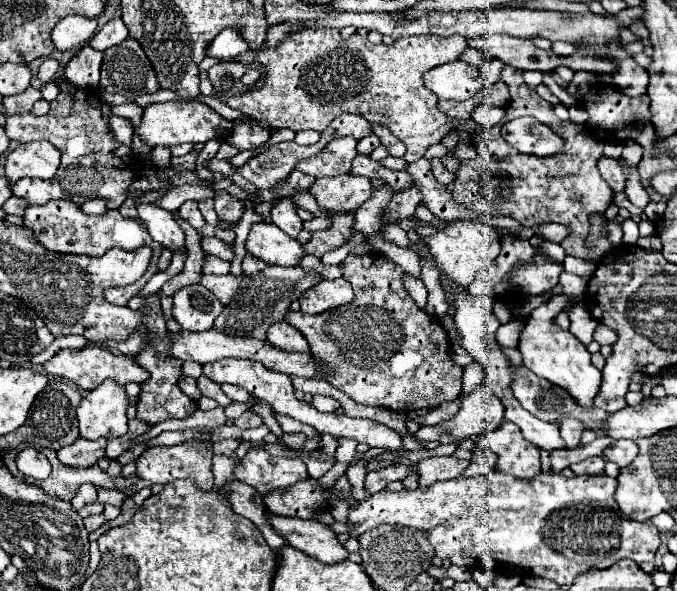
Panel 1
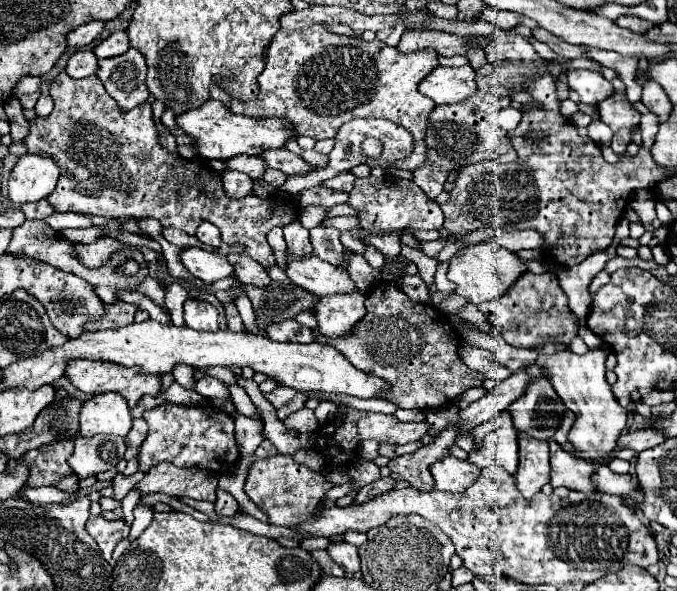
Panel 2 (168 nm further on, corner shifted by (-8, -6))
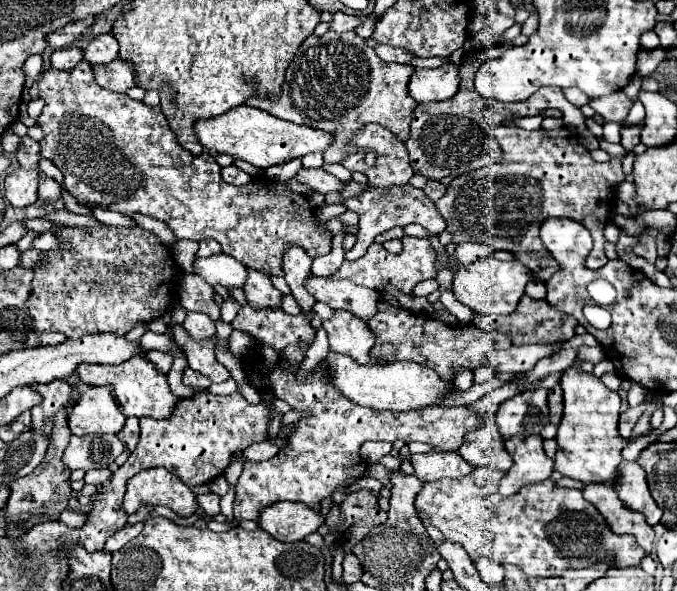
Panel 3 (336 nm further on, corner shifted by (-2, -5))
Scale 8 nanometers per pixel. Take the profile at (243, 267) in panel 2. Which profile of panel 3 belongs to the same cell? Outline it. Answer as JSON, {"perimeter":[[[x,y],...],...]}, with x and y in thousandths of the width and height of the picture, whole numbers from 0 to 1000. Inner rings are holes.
{"perimeter":[[[365,453],[365,477],[359,481],[362,504],[374,521],[409,521],[415,514],[415,494],[400,481],[397,467]]]}

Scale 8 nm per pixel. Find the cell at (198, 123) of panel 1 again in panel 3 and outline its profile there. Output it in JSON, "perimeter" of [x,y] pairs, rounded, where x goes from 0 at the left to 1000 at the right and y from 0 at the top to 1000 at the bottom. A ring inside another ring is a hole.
{"perimeter":[[[362,176],[318,200],[297,200],[285,213],[294,240],[306,254],[315,254],[321,261],[338,261],[341,267],[362,271],[388,288],[406,277],[418,277],[430,267],[451,264],[456,257],[477,257],[492,237],[486,223],[465,220],[456,213],[442,213],[442,210],[415,203],[391,186],[371,183]]]}

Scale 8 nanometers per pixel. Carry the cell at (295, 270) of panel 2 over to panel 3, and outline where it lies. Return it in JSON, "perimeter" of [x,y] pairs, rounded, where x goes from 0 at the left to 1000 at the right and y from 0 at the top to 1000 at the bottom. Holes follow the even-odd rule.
{"perimeter":[[[459,464],[451,474],[451,491],[471,511],[486,514],[492,525],[516,525],[533,541],[545,541],[554,531],[560,494],[527,484],[518,474],[495,474],[489,467]]]}

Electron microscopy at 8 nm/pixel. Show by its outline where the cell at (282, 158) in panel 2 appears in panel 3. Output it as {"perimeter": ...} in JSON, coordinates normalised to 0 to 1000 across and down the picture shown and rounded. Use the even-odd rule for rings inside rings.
{"perimeter":[[[442,284],[442,291],[436,294],[436,305],[442,305],[445,311],[453,311],[456,318],[477,325],[477,328],[498,325],[507,315],[504,305],[483,294],[477,284]]]}

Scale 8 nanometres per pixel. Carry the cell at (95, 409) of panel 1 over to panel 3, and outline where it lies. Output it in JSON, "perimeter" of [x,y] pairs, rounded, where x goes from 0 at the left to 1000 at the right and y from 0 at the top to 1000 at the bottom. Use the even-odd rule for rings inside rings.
{"perimeter":[[[158,653],[126,660],[102,701],[102,728],[111,738],[173,734],[182,717],[185,704]]]}

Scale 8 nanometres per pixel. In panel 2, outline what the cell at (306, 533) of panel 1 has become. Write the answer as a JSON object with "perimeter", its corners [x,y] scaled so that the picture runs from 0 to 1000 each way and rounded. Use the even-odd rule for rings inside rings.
{"perimeter":[[[510,915],[504,919],[489,919],[486,922],[486,939],[489,946],[510,963],[510,970],[527,970],[530,966],[530,936],[524,922],[516,922]]]}

